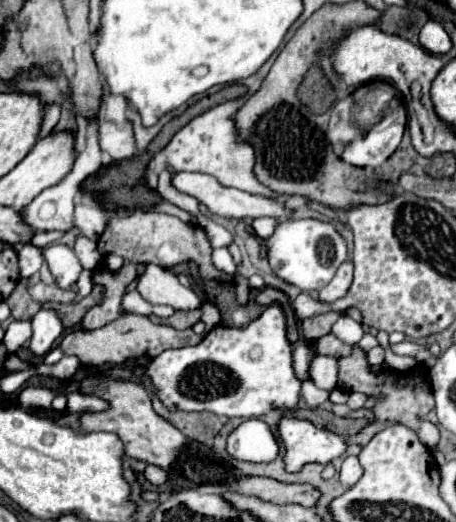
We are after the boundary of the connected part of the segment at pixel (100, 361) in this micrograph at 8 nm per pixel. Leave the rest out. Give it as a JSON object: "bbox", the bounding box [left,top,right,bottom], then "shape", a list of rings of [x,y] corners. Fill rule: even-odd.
{"bbox":[61,311,203,365],"shape":[[[123,311],[115,321],[99,327],[99,329],[75,329],[71,333],[67,333],[61,341],[61,349],[65,355],[75,355],[79,357],[79,361],[83,365],[105,365],[105,363],[123,363],[125,359],[131,357],[139,357],[139,355],[149,355],[149,357],[157,357],[161,351],[171,349],[171,347],[185,347],[185,345],[193,345],[199,343],[203,335],[195,335],[191,329],[185,331],[177,331],[173,327],[167,325],[155,325],[151,323],[147,317],[143,315],[133,315]]]}

